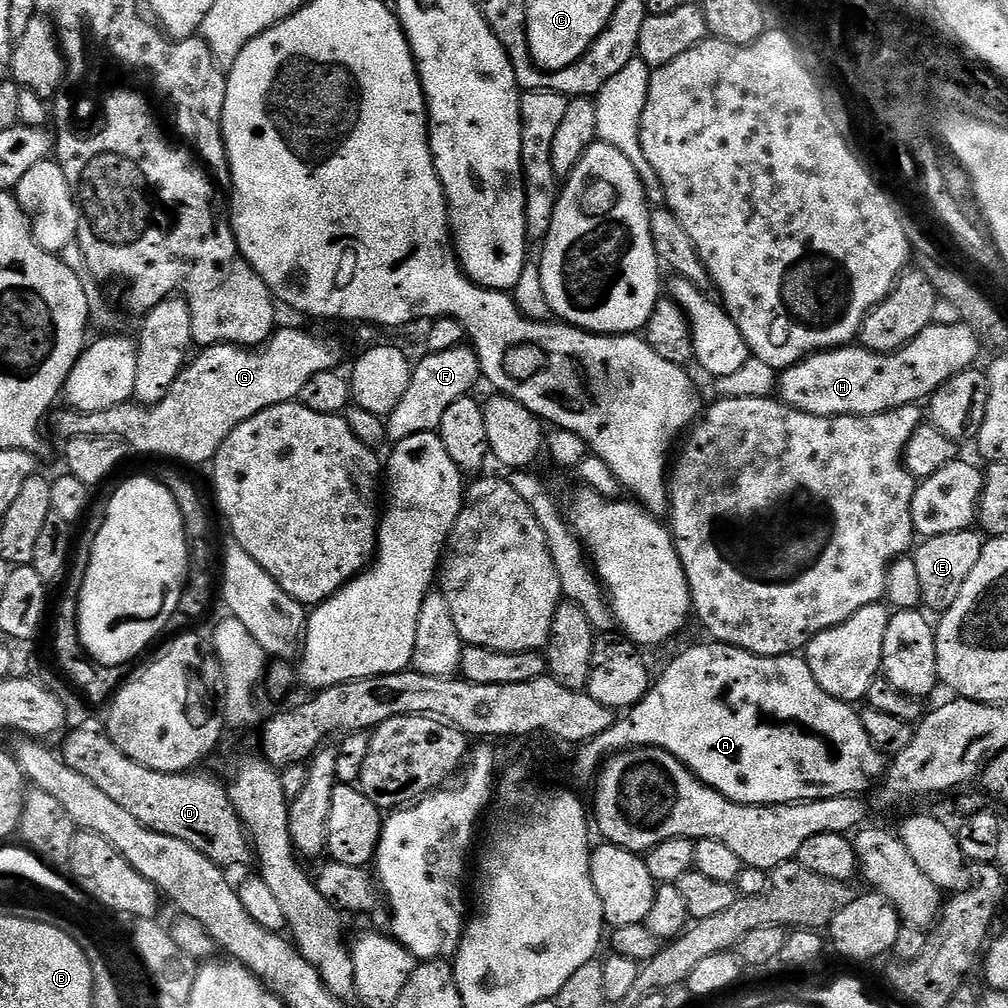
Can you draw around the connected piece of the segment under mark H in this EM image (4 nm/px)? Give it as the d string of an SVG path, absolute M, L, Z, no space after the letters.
M961 322L959 324L931 324L926 330L922 330L922 334L918 334L909 344L902 346L897 352L871 352L859 346L845 346L830 348L826 352L813 352L811 356L804 357L794 366L783 369L779 373L778 399L781 403L790 405L794 410L802 410L806 414L814 414L815 416L873 416L874 414L882 414L907 404L919 405L921 402L927 401L928 397L933 396L950 378L969 371L975 365L972 363L979 358L980 351L982 351L982 345L980 339L976 337L976 332L968 324Z

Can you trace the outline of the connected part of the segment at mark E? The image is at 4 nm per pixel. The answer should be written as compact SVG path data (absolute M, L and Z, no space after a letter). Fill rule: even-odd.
M963 528L954 530L954 534L923 537L915 545L911 559L918 570L920 603L929 613L943 614L950 610L950 606L954 606L958 593L962 591L962 585L966 583L966 578L970 578L970 570L974 570L978 558L982 558L985 543L985 537L979 531Z

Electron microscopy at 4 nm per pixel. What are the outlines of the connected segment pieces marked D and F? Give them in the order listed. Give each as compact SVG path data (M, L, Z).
M91 718L82 726L71 729L64 738L62 758L66 766L78 770L78 774L86 774L86 778L90 778L98 790L103 790L112 801L118 802L122 810L134 814L142 826L170 838L190 842L194 850L206 854L206 858L225 870L236 868L239 864L253 863L254 849L244 824L230 802L227 787L223 783L220 785L214 777L155 772L126 759L122 750L118 750L118 746L114 746L109 738L103 719Z
M459 346L440 353L428 352L425 360L415 361L406 394L402 402L386 417L386 436L389 441L405 440L414 434L436 432L442 422L442 414L450 402L469 395L476 383L481 383L480 360L471 347Z

